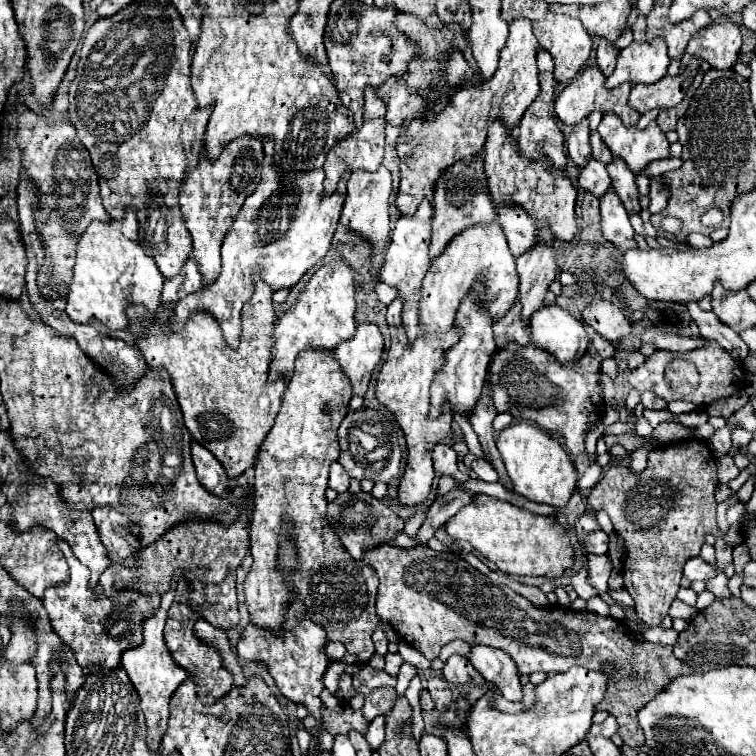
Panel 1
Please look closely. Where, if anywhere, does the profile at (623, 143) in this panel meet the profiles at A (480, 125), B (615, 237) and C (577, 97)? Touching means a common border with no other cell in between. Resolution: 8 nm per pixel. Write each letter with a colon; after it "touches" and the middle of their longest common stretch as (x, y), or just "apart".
A: apart
B: apart
C: touches (620, 118)

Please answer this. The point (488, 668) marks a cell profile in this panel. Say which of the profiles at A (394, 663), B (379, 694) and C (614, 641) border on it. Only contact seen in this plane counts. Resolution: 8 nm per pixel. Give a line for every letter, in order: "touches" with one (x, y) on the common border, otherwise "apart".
A: apart
B: apart
C: touches (502, 650)

